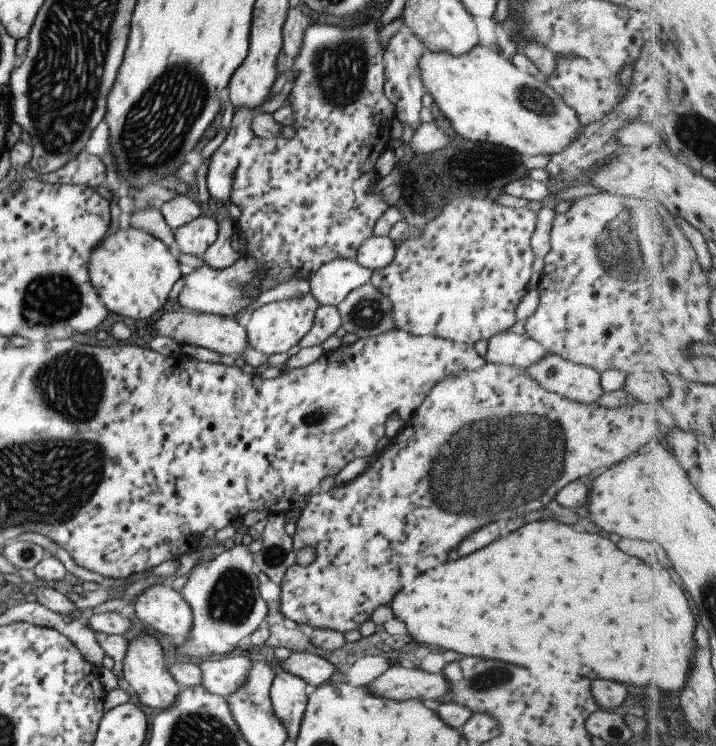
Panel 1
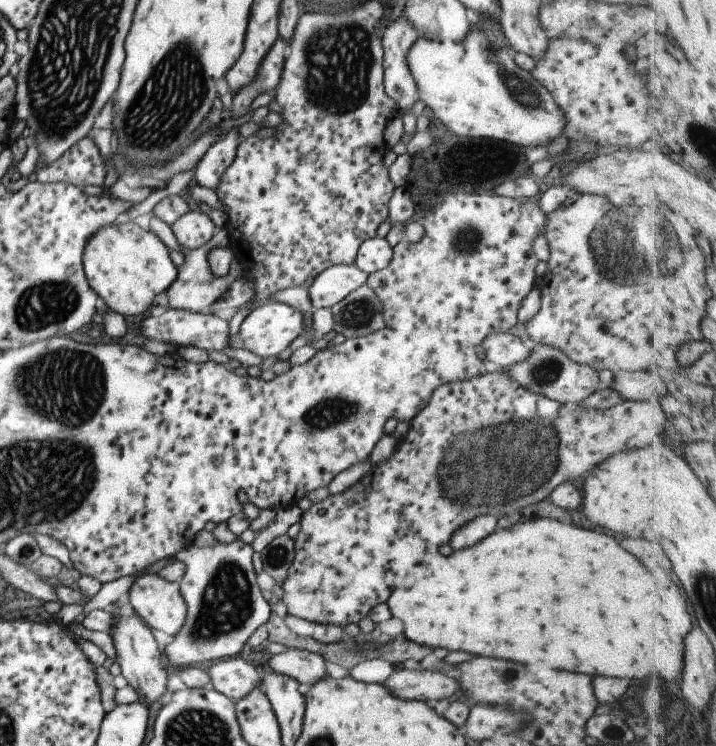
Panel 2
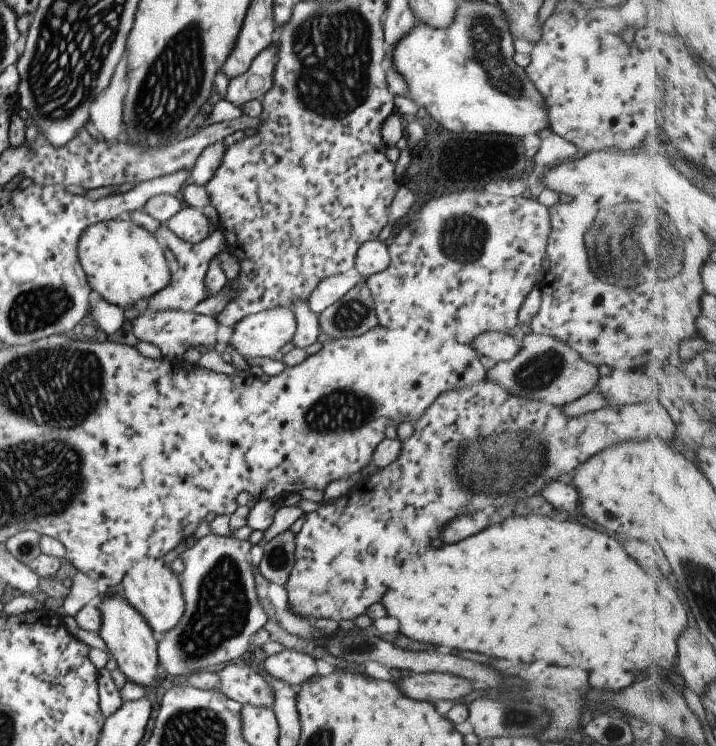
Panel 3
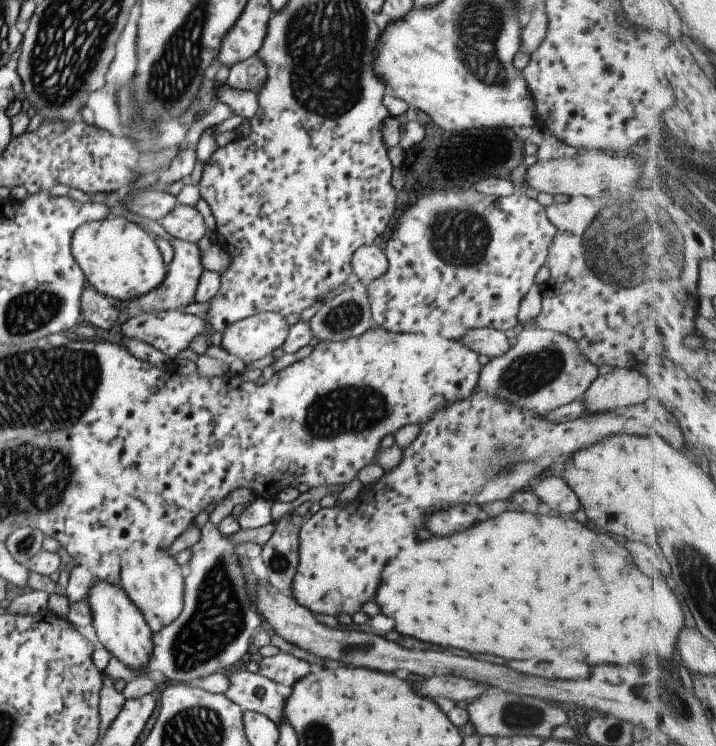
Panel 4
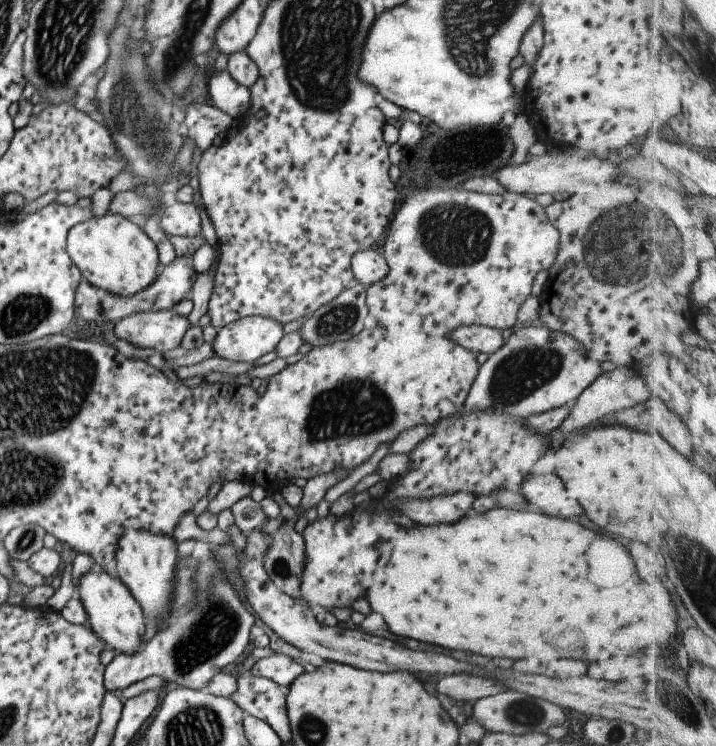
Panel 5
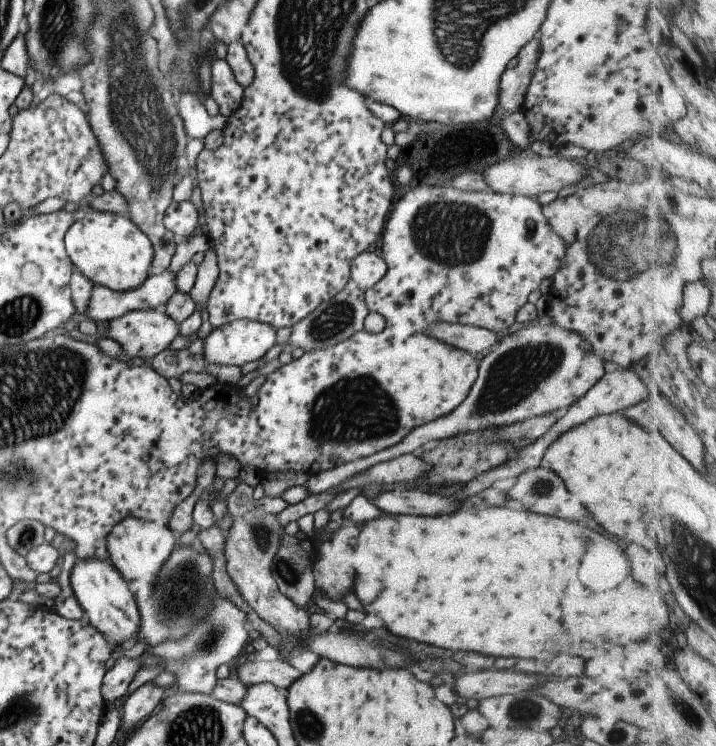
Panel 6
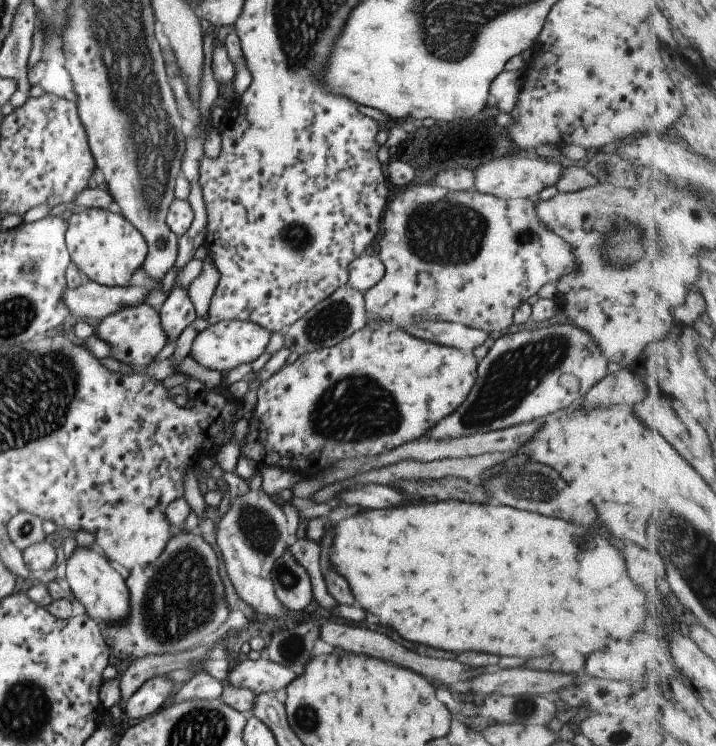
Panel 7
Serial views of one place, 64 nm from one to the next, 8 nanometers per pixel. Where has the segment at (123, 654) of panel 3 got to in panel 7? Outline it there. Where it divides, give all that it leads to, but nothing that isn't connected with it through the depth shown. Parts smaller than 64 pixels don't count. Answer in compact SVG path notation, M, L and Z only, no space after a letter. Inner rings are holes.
M75 546L65 560L65 585L71 598L75 598L85 609L85 614L95 618L99 624L121 624L129 616L129 592L125 586L124 575L111 564L94 546L91 548Z

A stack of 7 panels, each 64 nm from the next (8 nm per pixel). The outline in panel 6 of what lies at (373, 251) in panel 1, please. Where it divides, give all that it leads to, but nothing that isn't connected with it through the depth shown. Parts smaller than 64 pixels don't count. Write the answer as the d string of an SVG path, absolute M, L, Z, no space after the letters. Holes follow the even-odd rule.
M363 251L350 262L349 278L359 290L367 290L381 280L387 267L375 252Z

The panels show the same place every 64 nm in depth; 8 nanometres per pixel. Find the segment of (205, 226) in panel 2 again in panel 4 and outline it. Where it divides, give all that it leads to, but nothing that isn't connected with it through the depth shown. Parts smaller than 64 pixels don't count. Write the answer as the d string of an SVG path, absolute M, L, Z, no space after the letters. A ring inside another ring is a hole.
M175 204L169 214L158 221L163 230L183 242L199 242L205 234L203 218L193 206Z

